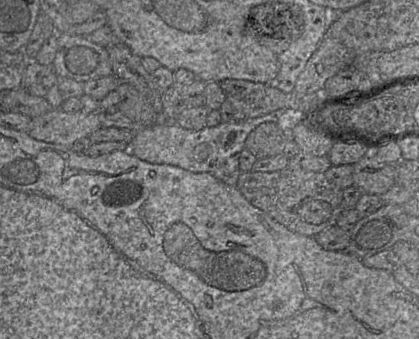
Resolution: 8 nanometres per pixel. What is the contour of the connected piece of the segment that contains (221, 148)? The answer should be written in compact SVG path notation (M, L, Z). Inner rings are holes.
M278 109L242 121L222 121L214 127L206 126L201 130L185 129L176 123L156 123L135 131L129 144L129 150L133 155L146 162L169 164L191 172L207 172L227 185L236 186L242 173L239 167L239 157L245 148L248 134L263 122L277 123L285 112L286 109ZM231 134L234 134L232 140Z

